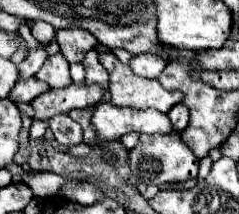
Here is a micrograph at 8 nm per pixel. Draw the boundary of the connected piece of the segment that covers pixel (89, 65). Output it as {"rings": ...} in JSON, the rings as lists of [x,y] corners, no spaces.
{"rings":[[[91,49],[91,53],[85,55],[85,81],[87,83],[101,83],[103,87],[107,87],[107,79],[109,79],[109,73],[107,69],[103,69],[103,65],[99,63],[99,53],[97,49]]]}

